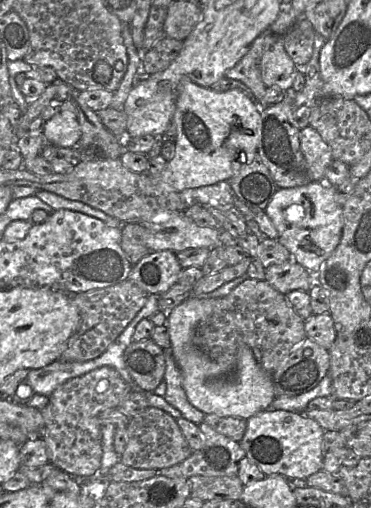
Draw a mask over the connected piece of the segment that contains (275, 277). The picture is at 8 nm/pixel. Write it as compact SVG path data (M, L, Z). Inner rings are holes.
M291 259L268 267L265 281L286 295L291 291L309 291L314 284L314 275Z

